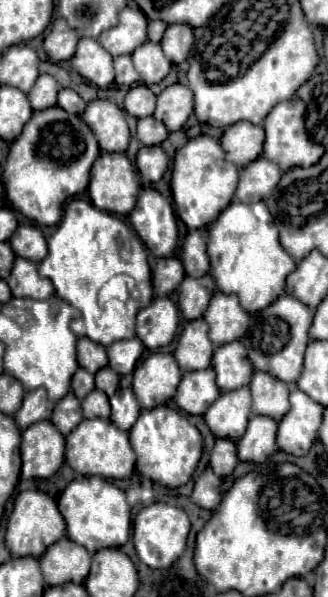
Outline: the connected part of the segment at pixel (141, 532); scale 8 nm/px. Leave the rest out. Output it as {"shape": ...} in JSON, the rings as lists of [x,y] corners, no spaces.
{"shape":[[[154,502],[142,508],[134,520],[134,546],[140,562],[144,562],[150,568],[170,568],[182,556],[188,532],[190,520],[182,508],[164,502]]]}

